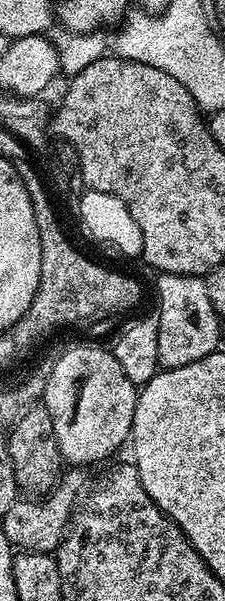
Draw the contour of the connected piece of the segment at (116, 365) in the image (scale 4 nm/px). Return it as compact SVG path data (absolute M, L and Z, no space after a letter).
M82 344L79 348L70 348L55 364L51 363L49 369L50 377L42 404L51 418L59 454L67 465L98 464L108 459L125 440L127 443L131 439L139 389L128 378L128 374L124 374L124 369L120 367L120 362L116 362L109 347L93 348L90 344Z

